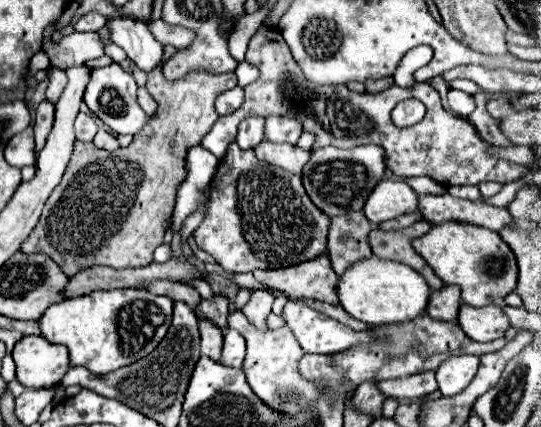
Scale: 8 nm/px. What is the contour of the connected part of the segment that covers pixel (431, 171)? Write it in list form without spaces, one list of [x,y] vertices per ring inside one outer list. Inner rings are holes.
[[[260,26],[258,32],[250,38],[246,62],[260,68],[260,78],[254,84],[244,88],[246,100],[244,104],[230,116],[220,116],[212,126],[208,136],[202,138],[200,146],[210,150],[216,158],[224,158],[228,144],[236,138],[238,124],[248,116],[294,116],[300,118],[304,130],[316,134],[314,148],[336,146],[336,148],[356,148],[362,144],[378,144],[386,152],[386,168],[396,176],[428,176],[444,186],[454,184],[478,184],[484,180],[496,180],[500,184],[514,182],[522,176],[524,168],[520,164],[510,164],[506,160],[496,160],[488,156],[488,142],[480,138],[476,128],[460,116],[446,112],[440,104],[438,92],[422,82],[412,90],[392,86],[380,94],[356,94],[346,86],[314,86],[304,80],[300,68],[292,60],[292,54],[280,36],[278,30],[270,30]],[[418,98],[426,106],[426,116],[422,122],[398,128],[390,112],[400,100]]]

